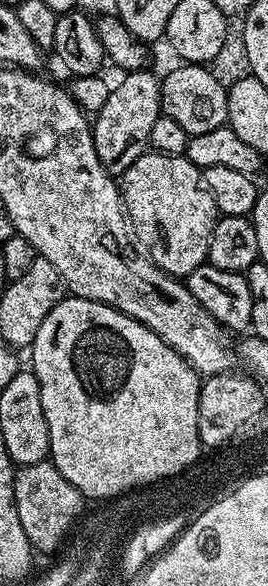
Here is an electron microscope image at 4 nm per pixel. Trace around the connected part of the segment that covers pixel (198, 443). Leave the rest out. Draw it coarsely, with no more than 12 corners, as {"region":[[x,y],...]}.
{"region":[[70,294],[28,355],[83,497],[199,463],[198,371]]}

